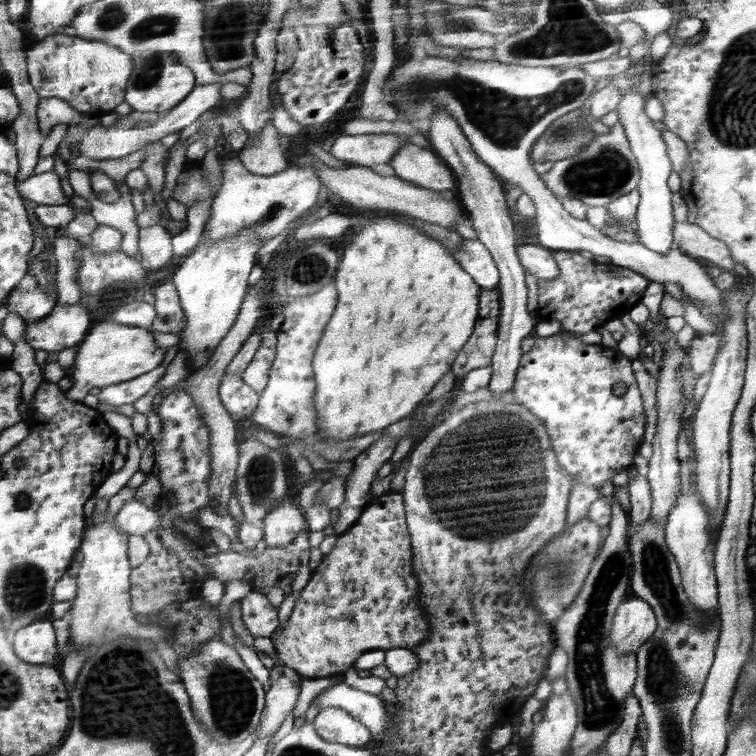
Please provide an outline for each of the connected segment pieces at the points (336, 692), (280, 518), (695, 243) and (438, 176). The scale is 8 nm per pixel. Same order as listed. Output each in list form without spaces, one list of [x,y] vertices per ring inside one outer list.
[[[344,682],[326,688],[312,703],[318,704],[318,710],[338,706],[348,711],[369,727],[372,738],[381,736],[390,720],[384,701],[378,695],[356,690]]]
[[[280,502],[262,520],[267,548],[285,548],[306,524],[305,516],[291,502]]]
[[[674,222],[673,241],[680,244],[679,249],[690,256],[701,257],[720,266],[722,270],[734,272],[734,259],[726,241],[712,238],[700,226],[686,222]]]
[[[422,141],[404,144],[391,158],[392,168],[398,177],[432,190],[452,190],[457,186],[454,173],[437,153],[423,148]]]

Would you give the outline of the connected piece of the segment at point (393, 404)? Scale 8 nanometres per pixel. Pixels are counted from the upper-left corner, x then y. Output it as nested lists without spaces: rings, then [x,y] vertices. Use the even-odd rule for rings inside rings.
[[[358,216],[358,224],[360,224],[360,232],[356,238],[352,238],[348,248],[344,248],[340,266],[338,266],[338,272],[334,278],[336,280],[334,284],[338,286],[338,314],[334,314],[334,322],[330,322],[330,330],[326,330],[326,338],[322,338],[322,346],[318,346],[318,354],[314,356],[314,366],[312,366],[314,376],[316,376],[314,404],[318,410],[318,418],[324,420],[324,422],[318,422],[316,433],[322,437],[340,436],[340,438],[332,438],[332,440],[323,438],[322,441],[346,441],[374,431],[381,432],[386,429],[388,424],[408,416],[408,412],[412,412],[416,408],[416,404],[434,388],[434,384],[452,368],[456,354],[466,344],[466,340],[472,334],[478,319],[481,286],[475,282],[473,275],[460,268],[460,264],[454,260],[454,256],[448,252],[449,249],[446,246],[442,246],[438,240],[430,235],[426,235],[422,229],[408,225],[406,221],[398,221],[398,219],[390,217],[364,218],[364,216]]]

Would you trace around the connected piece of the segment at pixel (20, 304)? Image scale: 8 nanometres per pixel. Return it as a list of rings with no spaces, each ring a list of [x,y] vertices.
[[[38,288],[28,293],[14,292],[6,307],[9,311],[18,312],[32,325],[51,316],[56,311],[58,304],[57,298],[52,299],[42,288]]]

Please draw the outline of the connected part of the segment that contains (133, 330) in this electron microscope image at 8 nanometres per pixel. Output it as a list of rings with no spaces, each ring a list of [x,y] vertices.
[[[108,320],[93,328],[81,346],[77,364],[71,373],[74,385],[68,390],[70,400],[83,401],[92,388],[106,388],[108,385],[134,380],[163,366],[168,350],[159,348],[156,335],[150,329],[140,326],[119,324]]]

